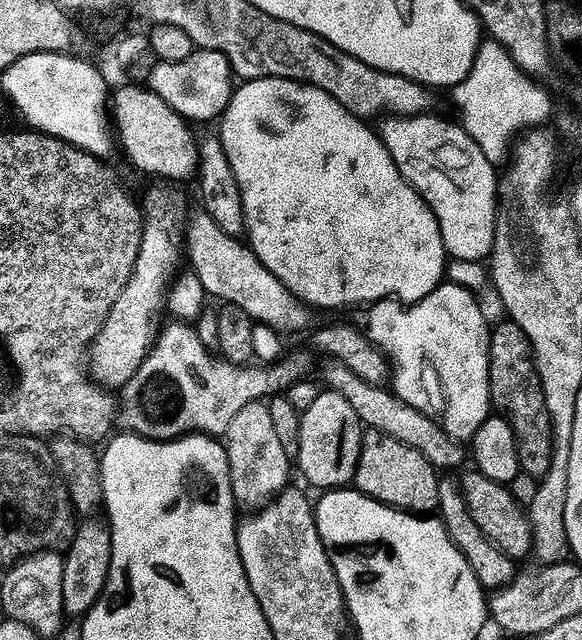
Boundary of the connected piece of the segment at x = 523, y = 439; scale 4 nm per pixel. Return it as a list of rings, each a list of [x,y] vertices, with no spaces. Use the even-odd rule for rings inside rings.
[[[503,319],[496,329],[494,326],[490,330],[490,334],[487,358],[491,376],[492,406],[502,411],[507,422],[513,427],[513,435],[517,439],[520,470],[533,475],[536,479],[542,479],[549,471],[551,458],[551,420],[535,370],[535,358],[531,355],[531,344],[525,331],[521,331],[521,327],[517,327],[517,323],[510,319]]]

